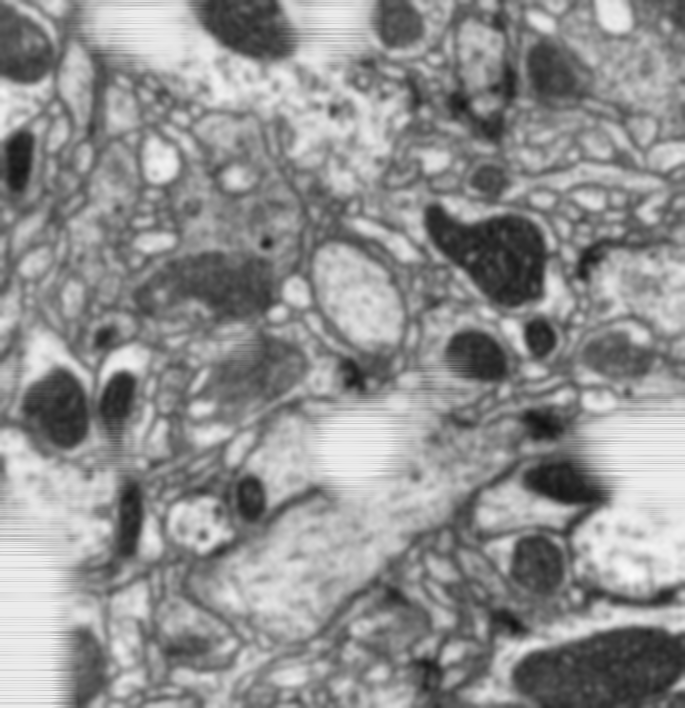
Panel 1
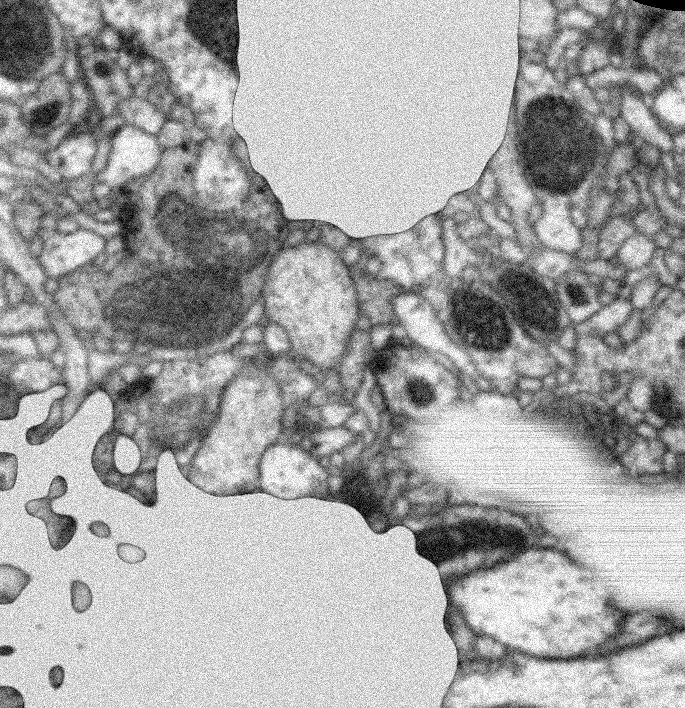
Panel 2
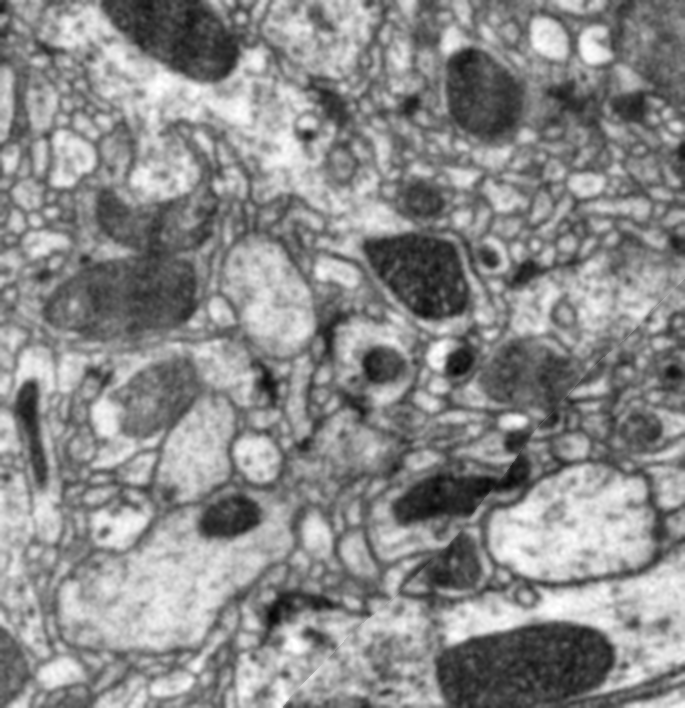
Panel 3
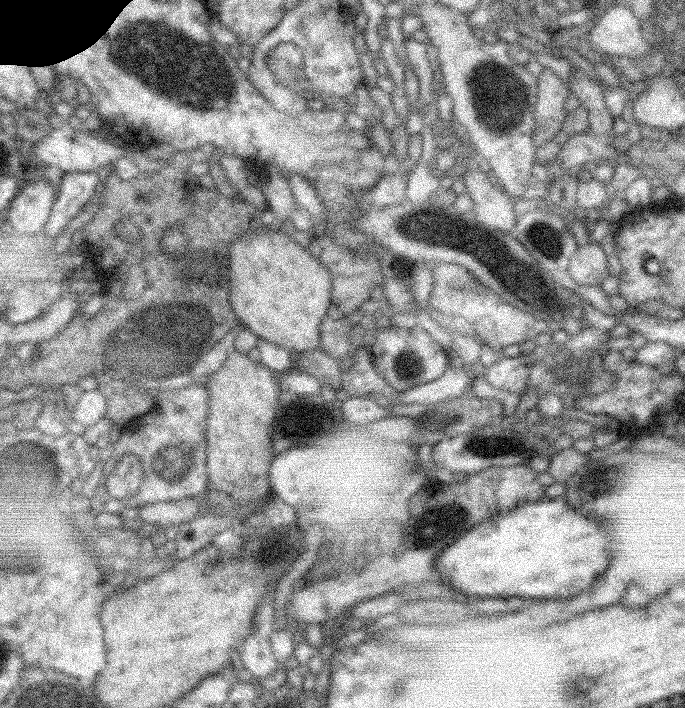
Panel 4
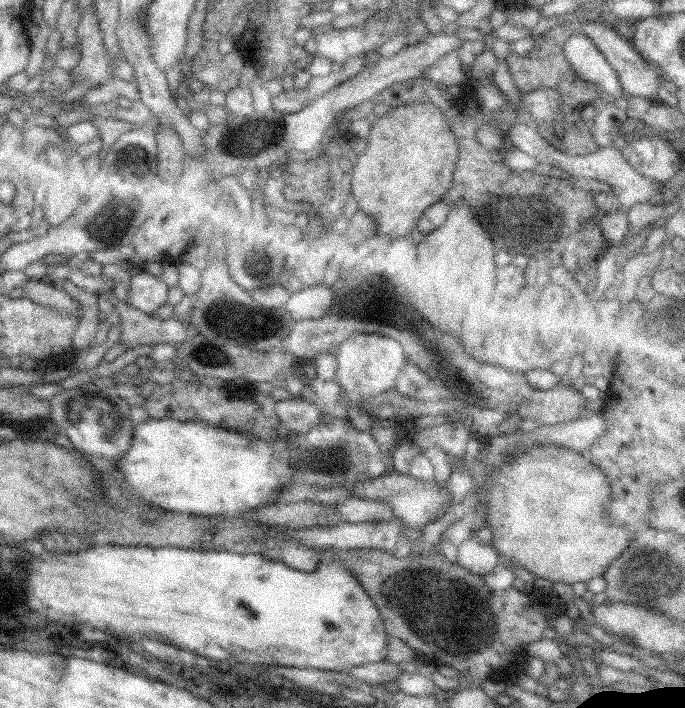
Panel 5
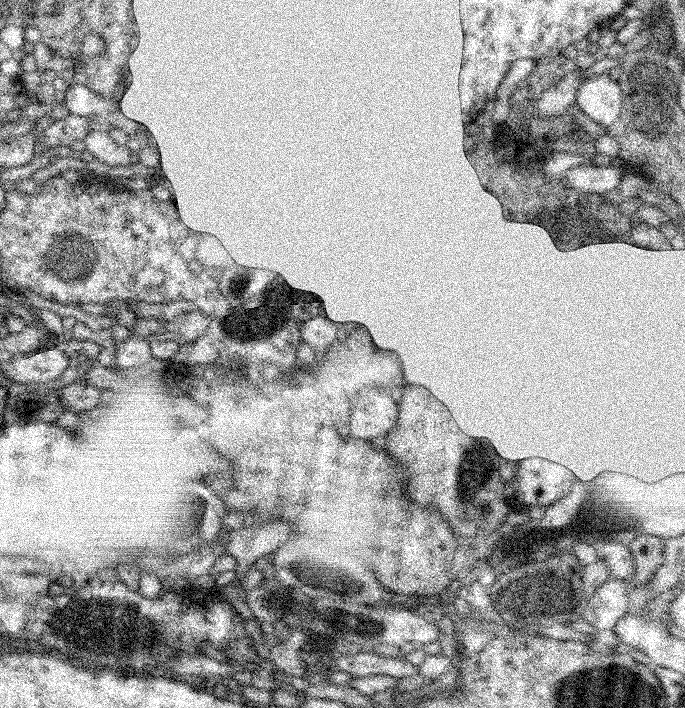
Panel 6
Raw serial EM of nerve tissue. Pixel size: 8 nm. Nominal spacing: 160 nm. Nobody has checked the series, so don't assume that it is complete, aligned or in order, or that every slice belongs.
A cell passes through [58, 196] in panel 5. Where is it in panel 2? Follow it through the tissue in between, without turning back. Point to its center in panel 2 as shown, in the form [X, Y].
[607, 319]

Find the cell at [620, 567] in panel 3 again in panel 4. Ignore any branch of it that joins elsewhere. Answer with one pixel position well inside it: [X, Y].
[547, 550]

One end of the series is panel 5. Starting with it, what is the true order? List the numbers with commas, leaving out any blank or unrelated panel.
5, 4, 2, 3, 1, 6

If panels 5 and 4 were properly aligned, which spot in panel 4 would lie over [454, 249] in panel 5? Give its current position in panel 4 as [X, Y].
[229, 364]

